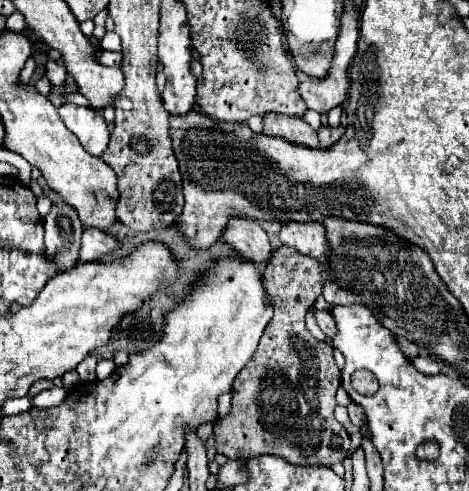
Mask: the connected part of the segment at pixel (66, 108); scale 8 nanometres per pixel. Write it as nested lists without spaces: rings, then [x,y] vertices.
[[[65,103],[59,107],[59,115],[63,123],[71,129],[73,135],[81,141],[81,145],[91,153],[91,155],[103,155],[107,145],[109,145],[109,129],[101,113],[89,109],[89,107],[79,107],[73,103]]]

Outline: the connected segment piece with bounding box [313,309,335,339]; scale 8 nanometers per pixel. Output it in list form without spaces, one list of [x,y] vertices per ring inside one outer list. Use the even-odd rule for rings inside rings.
[[[317,309],[313,313],[315,313],[315,321],[317,321],[319,329],[331,339],[333,333],[335,333],[335,321],[333,321],[331,313],[329,311],[317,311]]]

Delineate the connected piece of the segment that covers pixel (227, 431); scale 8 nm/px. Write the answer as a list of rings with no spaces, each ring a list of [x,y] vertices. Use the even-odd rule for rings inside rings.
[[[283,245],[277,249],[263,273],[263,285],[267,295],[275,305],[275,315],[263,331],[257,351],[249,363],[239,371],[233,383],[233,405],[229,415],[215,419],[213,437],[217,453],[227,455],[229,459],[245,461],[249,457],[271,453],[281,455],[293,465],[325,465],[331,467],[335,461],[343,461],[349,449],[349,435],[343,425],[335,419],[335,391],[341,385],[341,373],[333,359],[333,349],[329,343],[317,341],[303,323],[303,307],[311,307],[323,291],[323,275],[317,261],[297,253],[293,247]]]

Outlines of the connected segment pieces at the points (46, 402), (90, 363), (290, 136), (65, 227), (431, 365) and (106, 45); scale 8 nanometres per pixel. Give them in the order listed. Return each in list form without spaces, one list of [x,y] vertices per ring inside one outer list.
[[[53,387],[47,391],[41,391],[35,399],[33,399],[33,407],[39,409],[49,409],[49,407],[57,407],[67,399],[67,391],[63,387]]]
[[[93,355],[85,357],[81,361],[81,365],[77,365],[77,373],[79,373],[79,381],[81,383],[93,383],[93,379],[95,379],[95,365],[97,365],[97,359]]]
[[[265,115],[265,135],[269,137],[279,137],[283,141],[319,149],[319,139],[317,133],[299,117],[289,117],[289,115]]]
[[[65,203],[53,205],[43,219],[45,225],[45,255],[53,259],[59,273],[77,265],[83,225],[77,211]]]
[[[417,357],[413,359],[413,365],[423,373],[423,375],[439,375],[441,367],[437,365],[437,361],[429,359],[429,357]]]
[[[115,31],[105,33],[105,37],[103,37],[103,41],[99,45],[101,45],[101,49],[107,49],[107,51],[121,51],[121,39],[119,39],[119,35]]]

